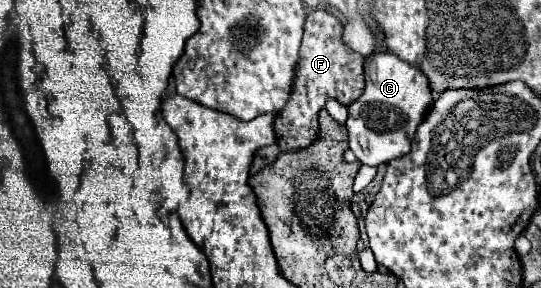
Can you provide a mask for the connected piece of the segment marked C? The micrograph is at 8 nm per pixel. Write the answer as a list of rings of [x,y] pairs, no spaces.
[[[391,52],[369,56],[365,64],[363,94],[347,106],[349,118],[345,126],[349,130],[349,148],[359,158],[359,162],[367,166],[387,164],[389,160],[407,154],[411,148],[411,138],[429,106],[431,90],[421,70]]]

